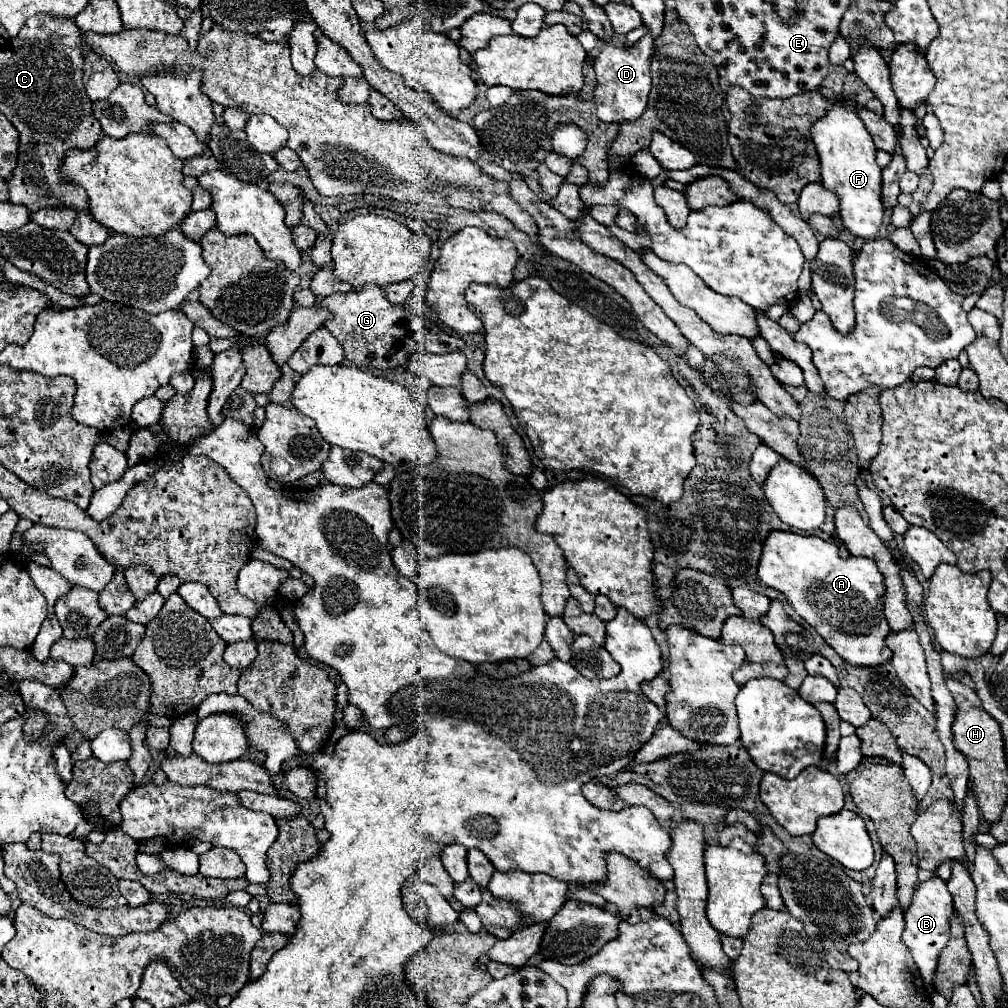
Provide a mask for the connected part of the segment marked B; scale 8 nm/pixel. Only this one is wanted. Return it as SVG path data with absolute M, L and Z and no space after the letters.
M934 875L928 881L922 881L916 885L914 895L912 895L912 903L910 907L904 911L904 921L906 921L906 929L902 933L902 941L906 943L906 947L912 953L914 963L920 969L920 975L924 979L924 983L928 987L932 987L932 977L934 977L934 969L936 969L936 959L940 955L940 951L946 947L948 939L950 939L950 915L954 913L954 905L952 905L952 895L946 887L946 881L942 881L938 875Z

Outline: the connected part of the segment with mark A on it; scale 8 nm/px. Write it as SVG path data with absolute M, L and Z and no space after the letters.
M772 531L770 535L768 535L768 539L764 541L764 549L762 549L762 559L760 559L760 565L758 565L758 579L760 579L760 583L764 583L766 587L774 587L774 589L778 589L780 593L784 593L784 597L788 599L788 603L794 607L794 611L810 625L810 627L814 627L822 637L824 637L824 641L846 661L846 663L850 663L850 665L858 665L858 667L880 667L880 665L884 665L884 663L888 663L890 659L892 659L892 651L888 649L888 645L886 645L886 637L892 633L892 629L890 629L890 625L888 625L888 621L886 621L886 617L884 617L884 577L882 577L882 573L878 571L878 567L876 567L876 563L872 563L870 559L866 559L866 557L854 557L854 555L848 555L848 557L840 557L840 551L838 551L838 547L834 545L834 543L828 543L828 541L820 541L818 537L802 537L802 535L796 535L796 533L786 533L786 531Z

